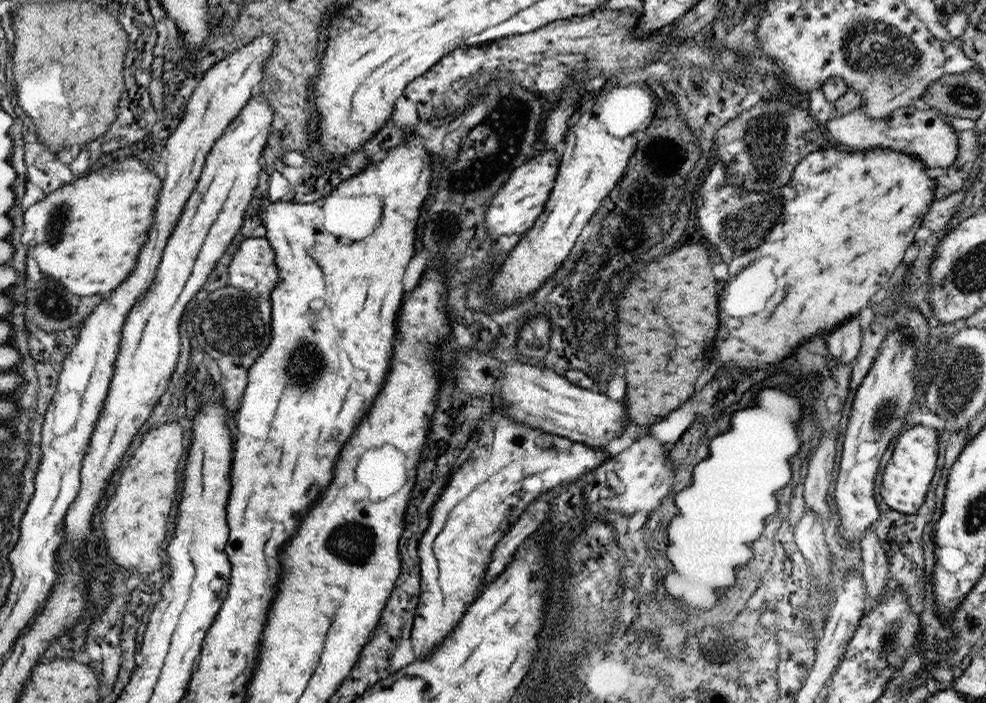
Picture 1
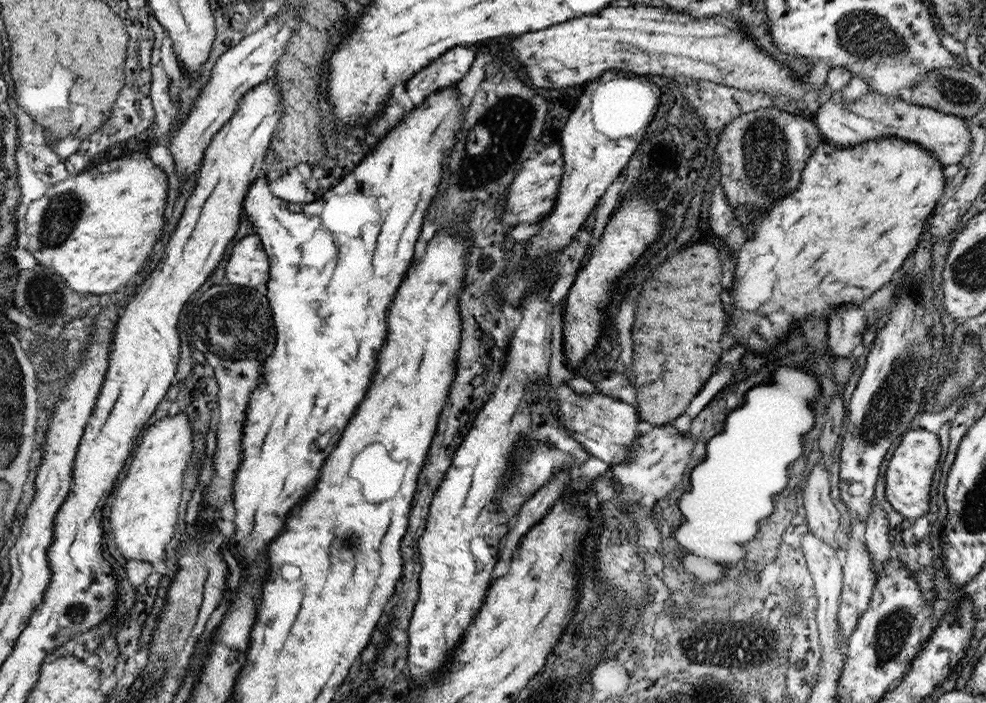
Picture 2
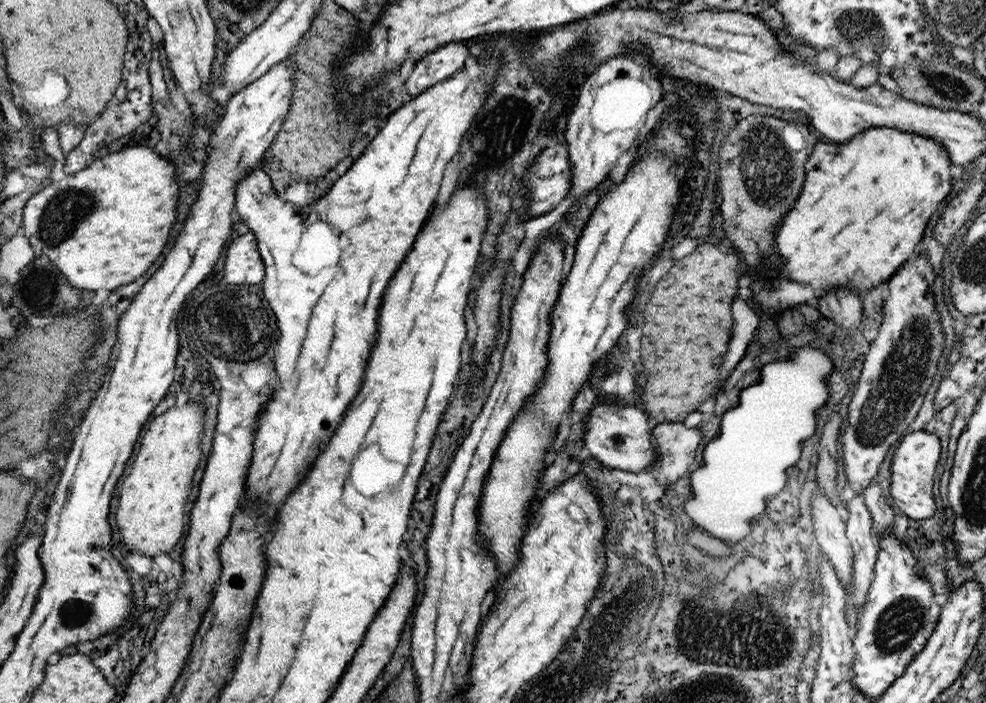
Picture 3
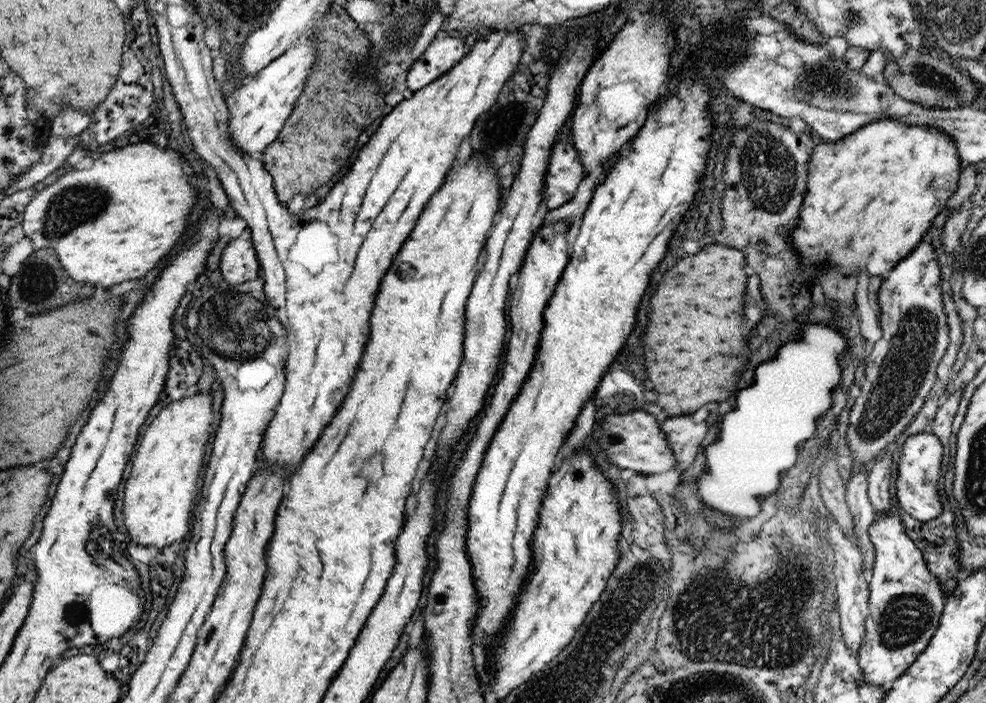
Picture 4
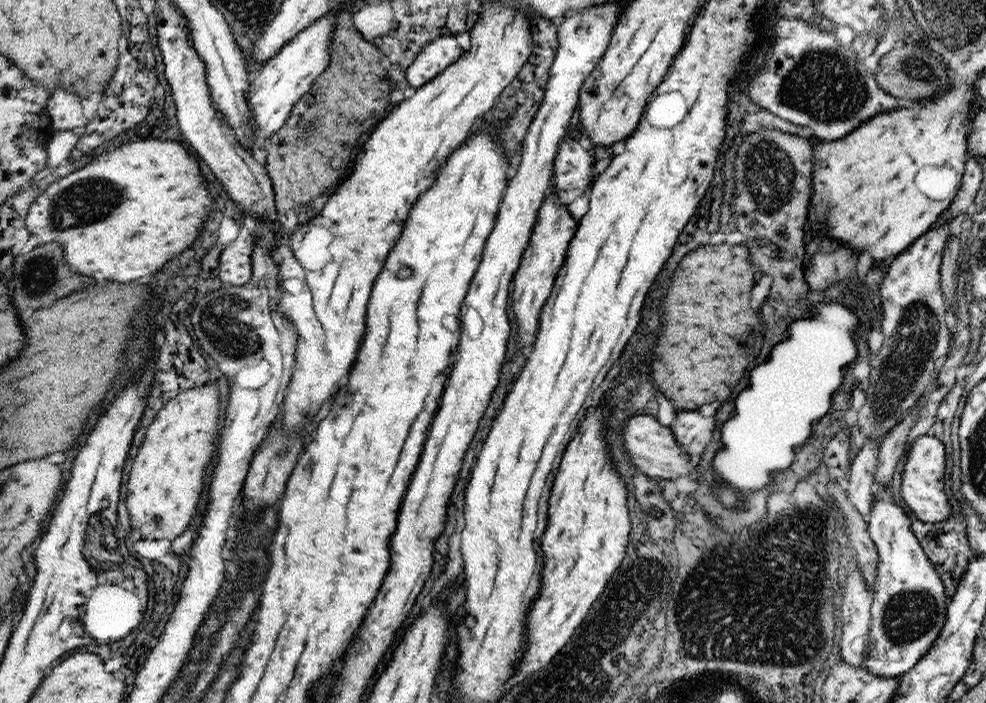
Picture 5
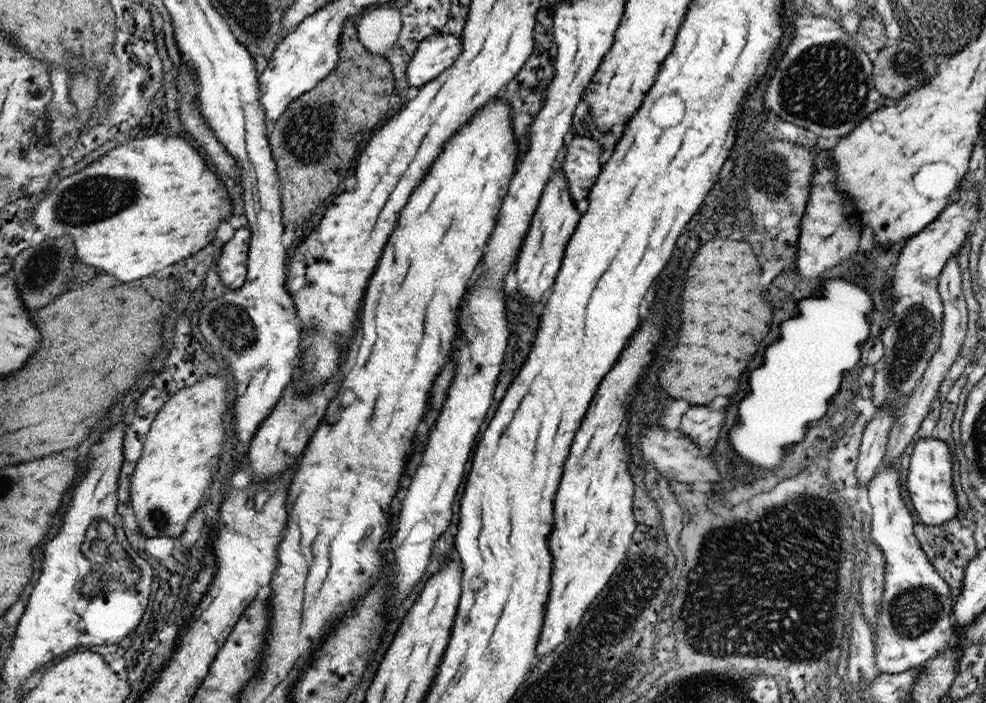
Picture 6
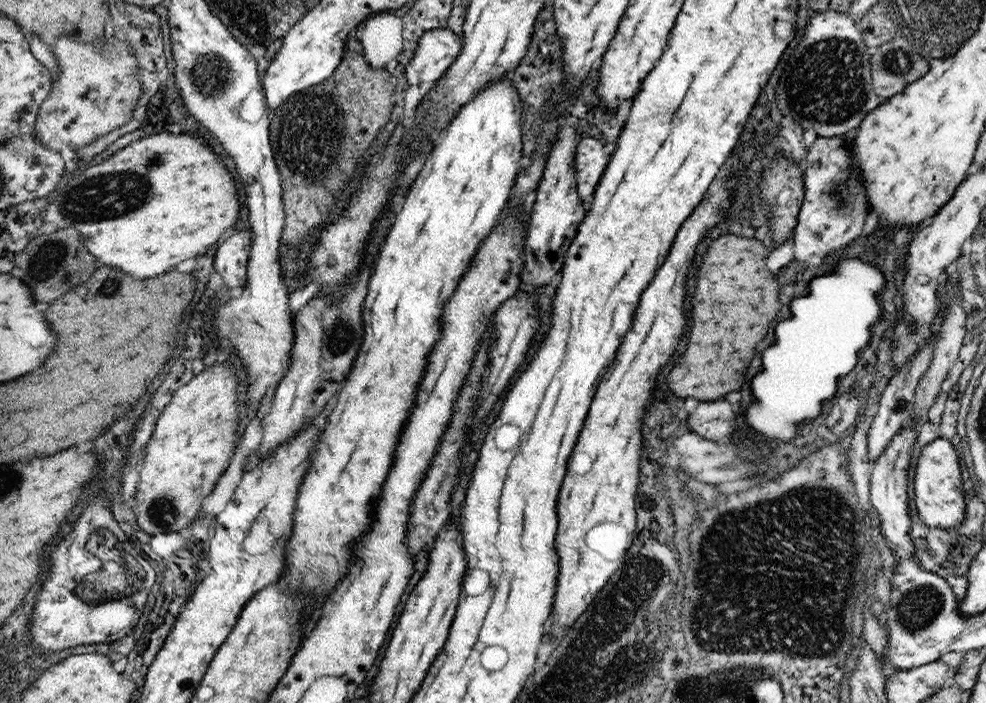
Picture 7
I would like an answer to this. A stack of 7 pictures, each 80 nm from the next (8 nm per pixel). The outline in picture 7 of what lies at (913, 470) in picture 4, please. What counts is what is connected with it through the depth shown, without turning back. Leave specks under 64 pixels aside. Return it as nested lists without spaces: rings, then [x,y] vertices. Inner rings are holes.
[[[934,439],[924,444],[918,457],[914,476],[914,504],[920,520],[932,528],[947,530],[965,519],[966,501],[962,490],[962,476],[958,456],[949,440]]]

